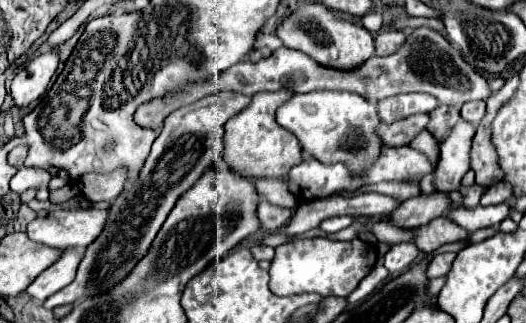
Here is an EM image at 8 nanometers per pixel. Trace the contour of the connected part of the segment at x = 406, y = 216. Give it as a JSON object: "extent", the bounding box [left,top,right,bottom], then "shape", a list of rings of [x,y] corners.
{"extent":[390,191,452,227],"shape":[[[434,191],[430,195],[416,195],[406,199],[390,217],[396,227],[420,227],[432,221],[434,217],[444,215],[450,209],[452,201],[444,191]]]}

